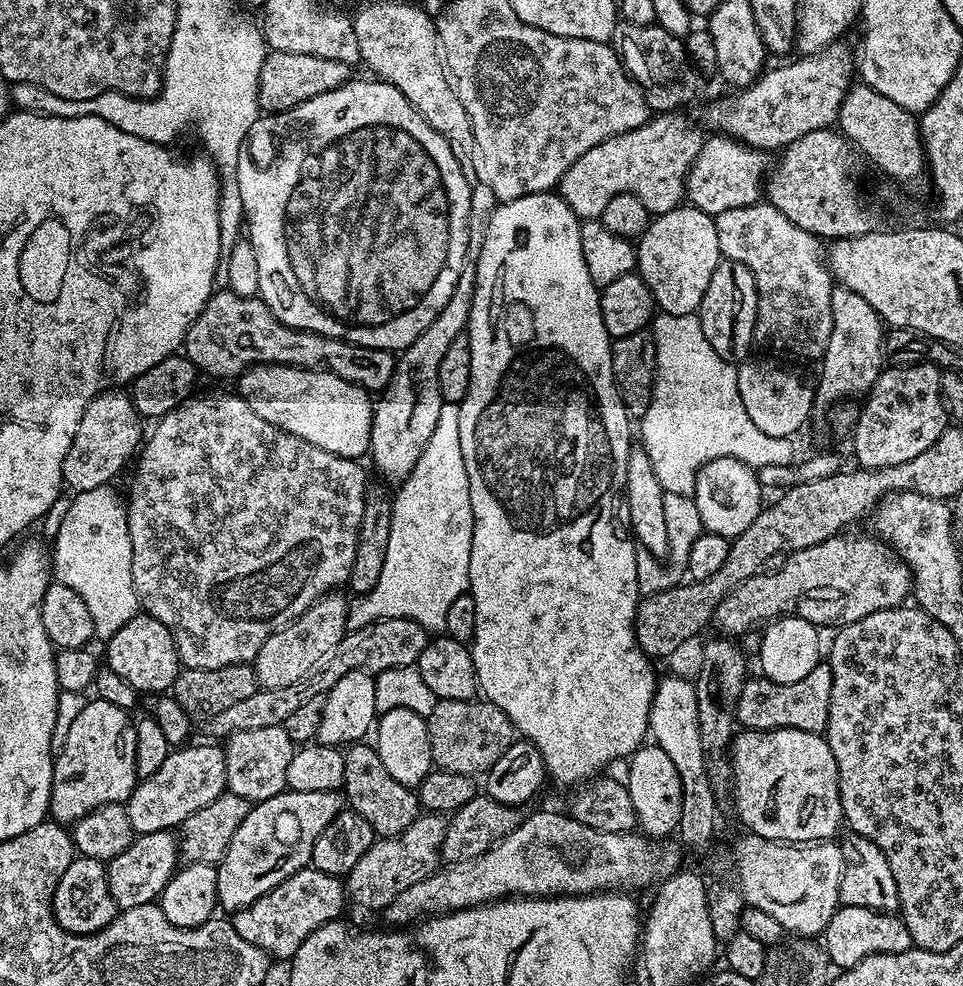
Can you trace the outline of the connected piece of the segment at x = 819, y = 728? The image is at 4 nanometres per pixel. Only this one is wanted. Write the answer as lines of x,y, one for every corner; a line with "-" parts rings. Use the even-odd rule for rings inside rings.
817,662
814,670
798,682
779,684
767,678
748,678
737,700
735,723
748,730
769,732
775,728
823,733
830,718
830,686
832,675
826,662

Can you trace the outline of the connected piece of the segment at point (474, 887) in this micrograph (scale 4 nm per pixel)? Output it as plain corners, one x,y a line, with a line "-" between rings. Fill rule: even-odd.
531,812
506,838
502,838
486,854
464,860
458,864
437,867
426,878
406,886
394,902
383,909
382,916
392,926
412,926
417,922
446,912
457,912
476,908
479,904
491,904
493,900
505,898
555,898
557,896
591,896
593,892
609,890
632,890
655,885
674,875
681,867
681,845
672,842
653,843
643,834
631,832
599,832
591,826
582,826
571,814
560,812

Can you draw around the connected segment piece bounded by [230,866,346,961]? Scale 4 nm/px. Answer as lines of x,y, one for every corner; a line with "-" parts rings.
307,866
297,870
293,876
286,878
280,885
274,886
268,893
262,894
254,903
239,909
231,917
230,923
238,934
242,934
242,938
246,938
246,942
258,946
268,953
269,957
276,959
277,956
278,959
287,961
296,955
298,946
302,946
302,942
306,942
306,938
310,938
310,934
314,934
314,930
318,930
323,924
328,924
332,920
341,919
345,915
343,913
344,904
346,905
345,881
339,876
331,876

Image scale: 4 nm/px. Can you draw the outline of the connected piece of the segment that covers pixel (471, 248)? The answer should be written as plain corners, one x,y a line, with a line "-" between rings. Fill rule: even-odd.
480,182
473,187
466,258
462,274
458,274
454,294
450,294
450,302
438,310
438,318
434,318
434,322
430,322
430,326
426,326
426,330
414,338
409,348
399,353
392,381
375,401
370,457
376,463
377,470
389,480
389,485
399,486
404,483
414,470
418,458
422,458
422,450
426,450
426,442
430,442
430,434
434,434
434,426
438,426
438,414
445,404
438,390
438,365
442,363
446,349
454,343
454,338
465,335
476,289
476,263
482,254
482,242
486,238
490,214
496,209
497,203
494,190
490,190
488,184

